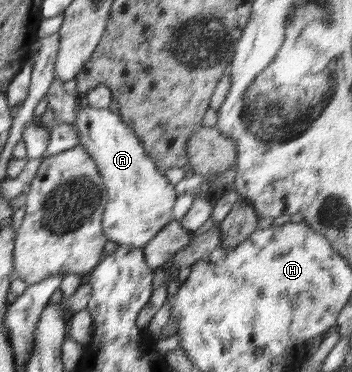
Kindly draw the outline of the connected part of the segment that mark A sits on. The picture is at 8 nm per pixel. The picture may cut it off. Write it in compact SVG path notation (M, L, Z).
M85 95L78 97L82 107L76 104L76 120L72 125L79 131L79 145L95 160L108 193L102 217L103 233L119 246L143 248L173 220L173 206L178 196L175 186L146 154L142 142L134 135L130 124L122 120L120 112L115 113L108 107L91 107Z

